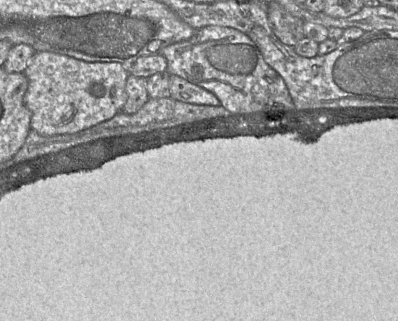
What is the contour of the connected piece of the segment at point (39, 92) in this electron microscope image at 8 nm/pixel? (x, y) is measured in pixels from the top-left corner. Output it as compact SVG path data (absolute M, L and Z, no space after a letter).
M36 51L23 73L28 79L24 104L31 112L30 128L41 135L77 133L90 128L121 112L127 100L125 85L130 74L118 62L87 62L68 55Z

